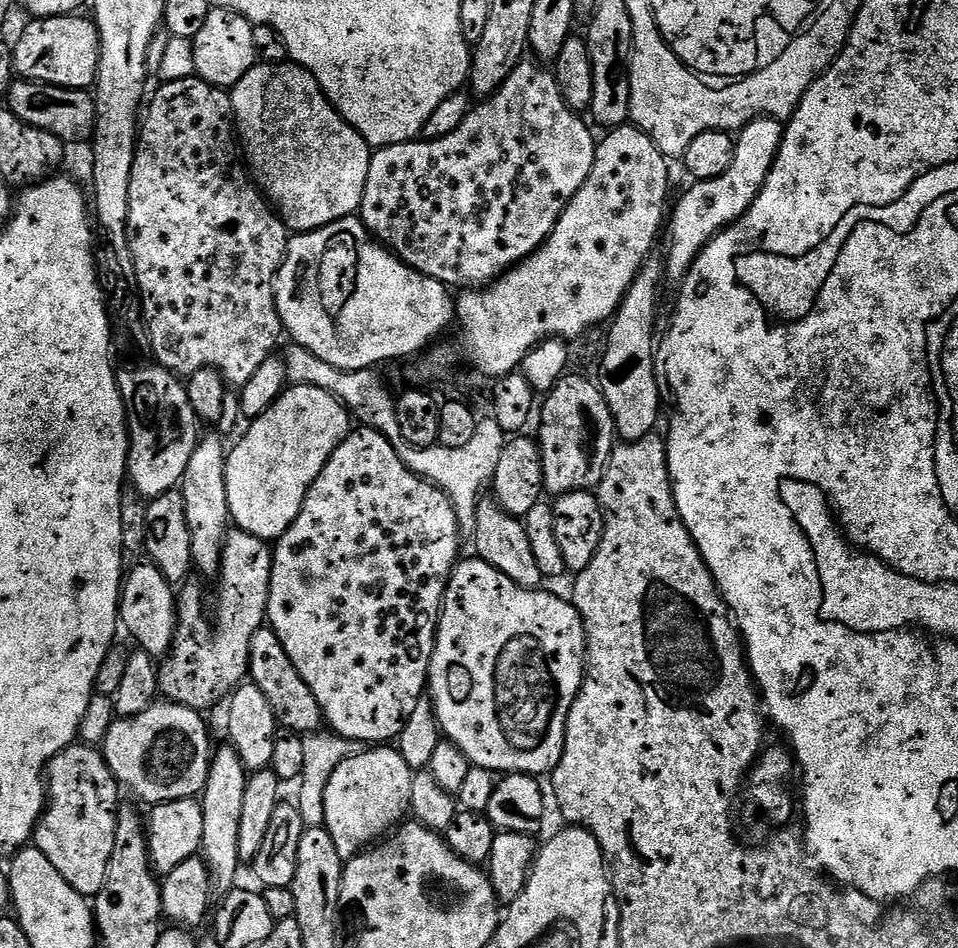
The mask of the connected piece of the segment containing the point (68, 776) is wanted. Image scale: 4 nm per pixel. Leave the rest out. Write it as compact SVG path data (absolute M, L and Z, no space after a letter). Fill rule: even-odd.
M77 742L48 761L46 807L36 823L34 847L50 858L50 866L78 894L89 898L95 898L106 882L106 870L114 850L116 814L122 800L119 794L114 774L99 747Z

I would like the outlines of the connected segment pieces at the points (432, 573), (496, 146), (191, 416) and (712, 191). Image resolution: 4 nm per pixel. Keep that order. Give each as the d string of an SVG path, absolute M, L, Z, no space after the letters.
M367 426L357 429L357 432L356 429L349 431L345 440L336 447L330 462L326 462L322 474L318 474L310 486L298 518L294 518L290 530L286 530L286 534L275 541L266 620L272 632L278 634L278 642L282 642L286 654L290 654L290 662L294 662L298 674L302 674L306 686L310 686L314 698L320 704L327 727L346 739L360 740L365 746L380 746L399 737L419 700L426 696L428 667L436 649L436 627L440 624L440 610L444 607L448 579L462 556L462 533L454 506L443 490L411 472L381 432Z
M521 62L508 77L498 91L479 101L480 105L469 111L468 117L454 130L454 134L446 134L437 140L417 138L409 140L406 144L395 144L389 148L377 148L372 152L370 170L366 178L366 190L360 203L359 219L364 221L369 232L379 243L387 246L395 255L399 256L405 264L418 270L423 276L441 280L446 286L464 284L460 286L484 286L504 275L513 264L519 264L527 256L532 256L544 245L553 224L566 210L574 194L586 182L590 170L594 166L596 157L597 137L592 137L588 129L589 121L581 113L576 112L562 96L562 90L556 81L555 71L546 69L539 63Z
M155 362L144 364L141 368L128 368L118 376L120 396L124 399L124 413L128 415L128 435L130 447L128 449L127 479L131 487L145 498L155 498L179 489L181 487L186 466L190 466L190 458L194 454L198 443L196 426L198 419L188 401L188 385L175 372L168 368L161 368Z
M761 118L752 120L746 127L739 129L736 136L736 157L730 166L730 170L726 170L726 174L722 174L718 178L710 178L709 180L695 181L680 196L680 201L675 204L670 212L670 228L672 224L672 245L668 248L668 264L666 260L666 276L675 282L683 281L688 275L688 270L692 263L698 258L698 254L725 228L732 227L736 223L739 216L744 216L746 210L754 202L754 198L762 190L762 186L766 182L766 178L770 174L770 170L776 161L776 155L780 149L780 143L784 137L785 125L779 120L771 118Z

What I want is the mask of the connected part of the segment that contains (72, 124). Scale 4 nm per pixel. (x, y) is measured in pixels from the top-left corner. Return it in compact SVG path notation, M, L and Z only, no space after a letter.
M13 79L6 97L6 106L22 122L38 126L63 140L65 145L91 141L96 132L96 102L91 91L82 88L63 88L46 82Z

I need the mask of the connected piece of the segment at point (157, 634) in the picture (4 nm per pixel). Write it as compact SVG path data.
M143 562L127 569L120 589L119 623L137 640L143 651L149 652L154 658L163 658L172 651L172 639L176 636L177 593L173 585L158 570L155 564Z

